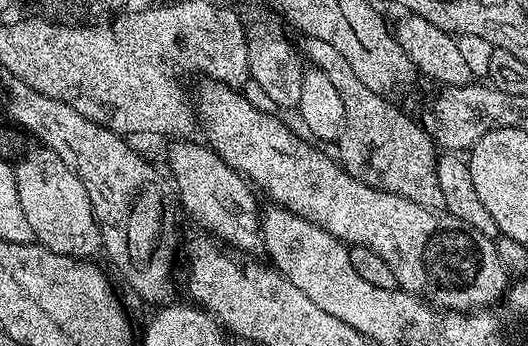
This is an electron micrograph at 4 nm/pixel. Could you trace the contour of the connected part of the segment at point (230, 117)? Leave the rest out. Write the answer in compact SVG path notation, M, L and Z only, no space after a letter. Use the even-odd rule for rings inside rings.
M206 79L204 83L197 96L195 92L195 111L200 127L203 132L205 128L209 135L208 147L240 176L258 189L261 187L276 207L307 218L307 222L327 230L327 234L339 238L346 246L358 244L375 250L375 254L391 266L400 291L410 292L435 308L447 312L475 312L498 303L504 297L510 287L511 276L500 261L490 237L479 234L479 230L467 226L467 222L444 211L424 208L402 196L359 182L338 161L336 164L327 153L312 148L308 139L294 133L285 120L276 120L275 115L256 109L245 97L244 91L221 84L218 80Z

